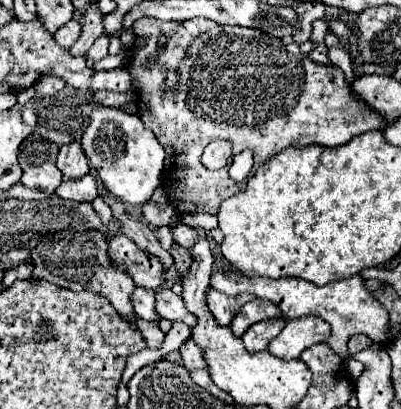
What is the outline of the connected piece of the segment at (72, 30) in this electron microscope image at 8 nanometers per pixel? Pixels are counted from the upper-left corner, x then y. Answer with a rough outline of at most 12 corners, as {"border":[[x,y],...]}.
{"border":[[70,20],[54,32],[62,48],[68,48],[78,40],[82,28],[78,20]]}

